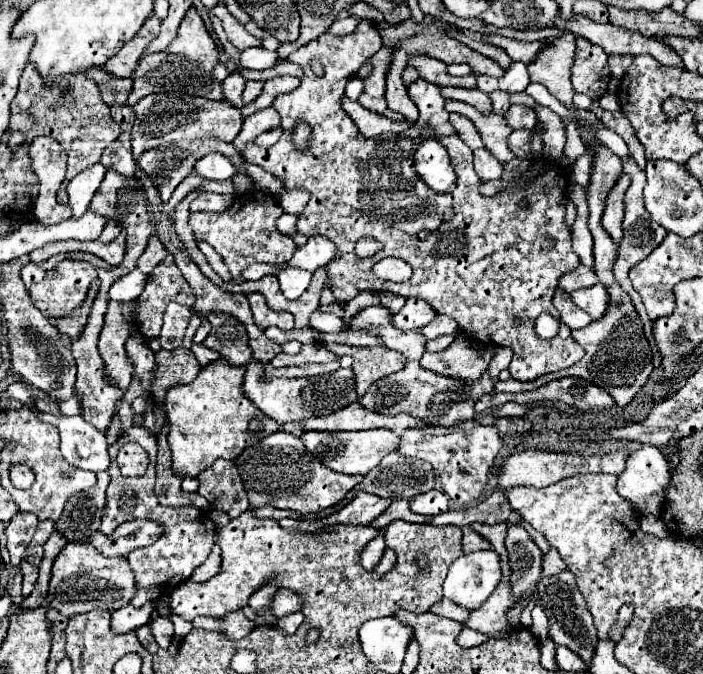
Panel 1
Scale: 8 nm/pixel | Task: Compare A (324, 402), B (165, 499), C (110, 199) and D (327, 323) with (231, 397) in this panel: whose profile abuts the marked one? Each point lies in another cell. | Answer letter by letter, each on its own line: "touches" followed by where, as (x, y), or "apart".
A: touches (255, 404)
B: touches (171, 451)
C: apart
D: apart

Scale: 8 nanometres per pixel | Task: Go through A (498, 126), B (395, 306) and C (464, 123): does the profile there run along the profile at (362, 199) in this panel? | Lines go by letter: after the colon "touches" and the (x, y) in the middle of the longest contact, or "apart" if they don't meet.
A: touches (445, 107)
B: touches (393, 293)
C: touches (459, 136)

